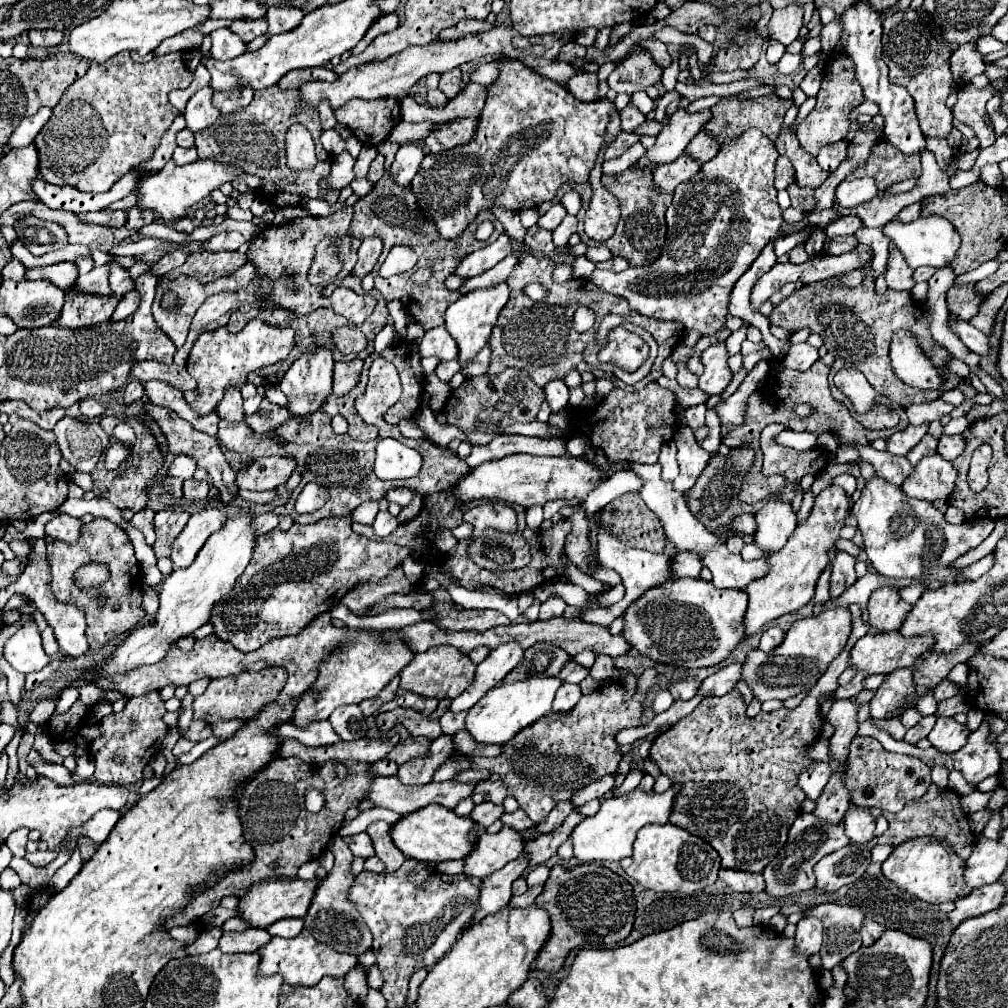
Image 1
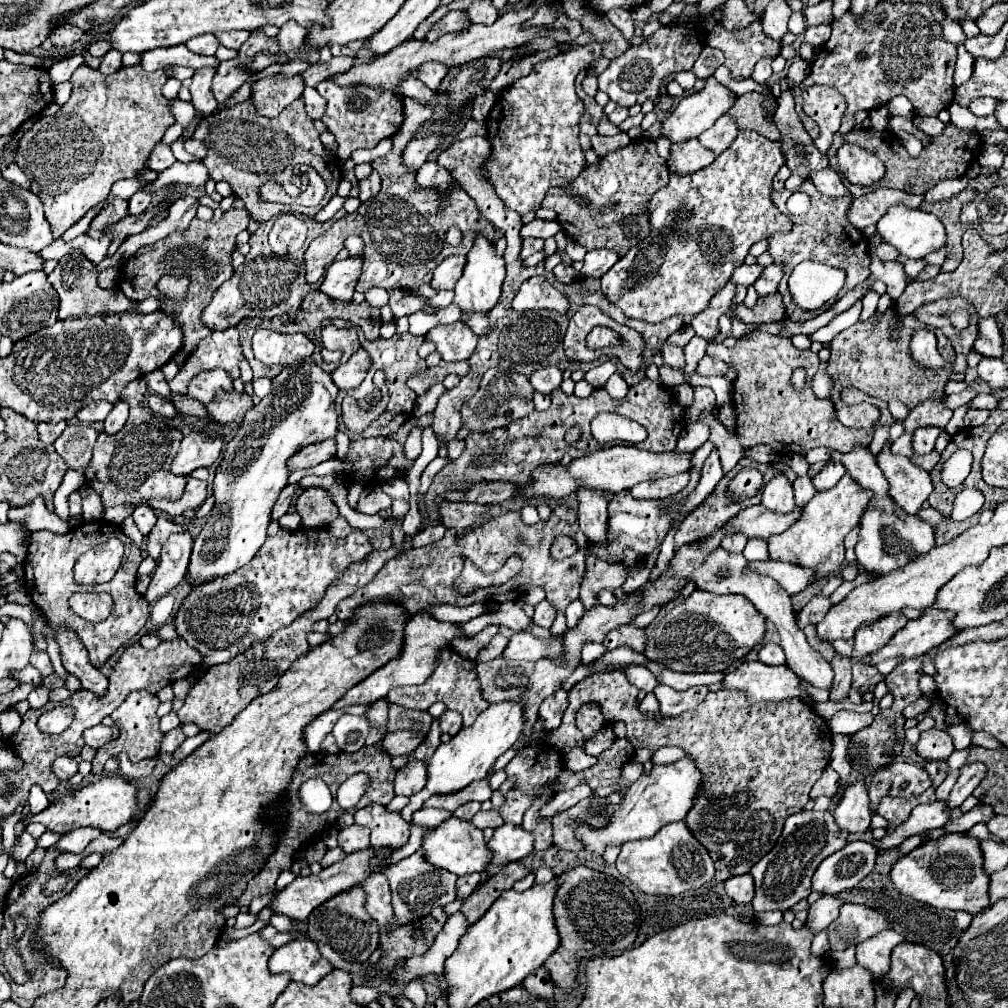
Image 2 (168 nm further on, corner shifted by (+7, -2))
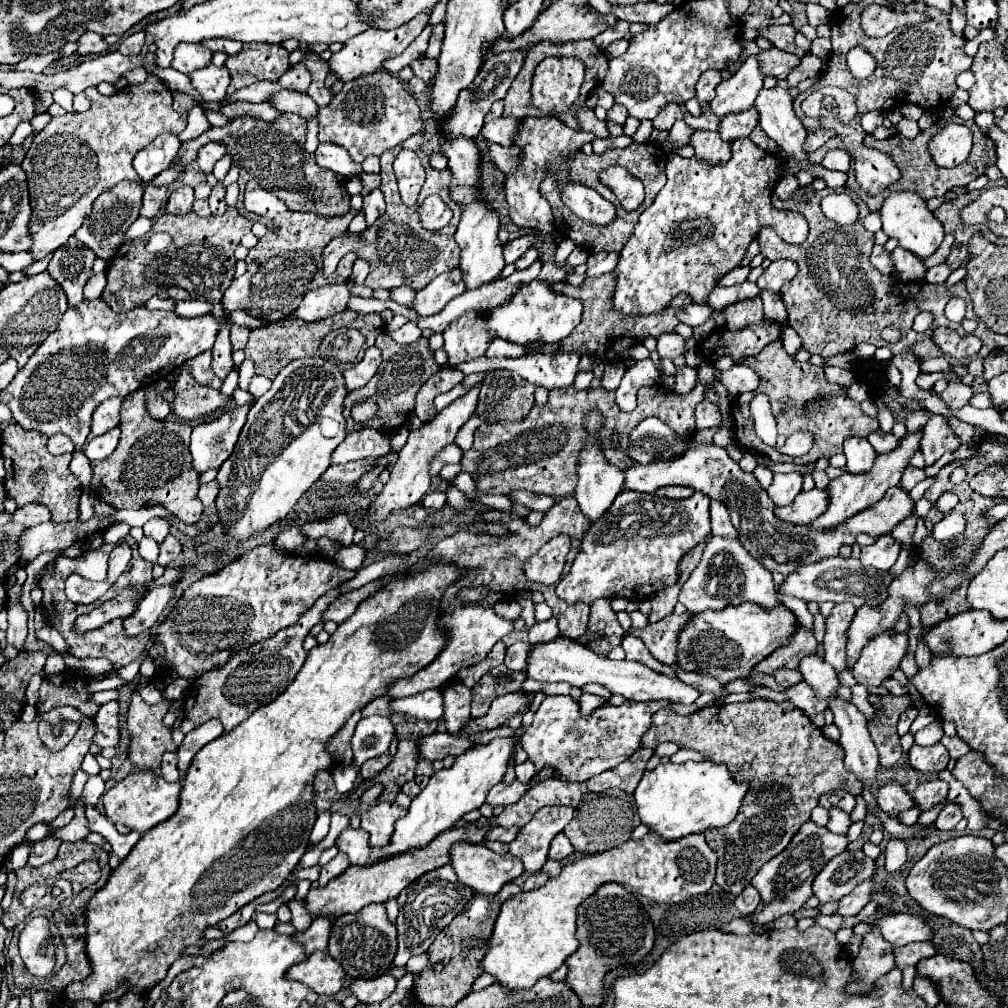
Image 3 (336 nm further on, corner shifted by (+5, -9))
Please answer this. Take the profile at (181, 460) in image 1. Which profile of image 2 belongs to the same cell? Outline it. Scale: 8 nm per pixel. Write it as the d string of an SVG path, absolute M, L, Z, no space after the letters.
M192 432L184 436L182 446L172 462L172 474L188 476L200 466L210 466L216 462L222 450L222 434L202 434Z

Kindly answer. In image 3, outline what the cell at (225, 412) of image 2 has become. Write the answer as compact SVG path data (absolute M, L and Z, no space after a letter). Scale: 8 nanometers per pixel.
M184 371L174 385L174 413L180 419L198 421L228 401L230 397L224 397L220 391L196 383L188 371Z

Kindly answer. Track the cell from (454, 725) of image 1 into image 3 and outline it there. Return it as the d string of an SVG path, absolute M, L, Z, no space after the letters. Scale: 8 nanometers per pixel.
M458 679L444 689L444 723L450 735L458 735L460 727L470 719L472 689L464 687Z

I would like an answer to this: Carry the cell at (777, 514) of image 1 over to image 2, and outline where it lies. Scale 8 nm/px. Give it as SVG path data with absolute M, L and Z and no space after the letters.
M776 476L764 486L762 506L770 512L780 512L780 514L788 514L796 508L792 484L786 480L786 476Z

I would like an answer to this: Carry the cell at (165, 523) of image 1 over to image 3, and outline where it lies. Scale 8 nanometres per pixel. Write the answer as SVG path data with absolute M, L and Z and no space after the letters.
M168 535L166 541L160 545L160 557L158 557L158 563L162 567L166 567L172 559L176 559L178 555L182 553L182 545L180 541L174 537L174 535Z

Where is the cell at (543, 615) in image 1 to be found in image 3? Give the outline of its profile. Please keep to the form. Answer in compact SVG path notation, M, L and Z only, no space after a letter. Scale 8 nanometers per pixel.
M552 617L548 621L536 623L532 629L528 629L528 639L530 643L548 643L558 637L558 621Z

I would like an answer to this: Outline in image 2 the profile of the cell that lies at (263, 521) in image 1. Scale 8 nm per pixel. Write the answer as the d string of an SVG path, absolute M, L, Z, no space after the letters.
M290 484L290 486L286 486L286 488L280 492L280 496L278 496L278 500L276 500L274 508L272 508L272 520L278 520L280 516L284 516L284 514L288 512L296 488L298 488L298 484Z

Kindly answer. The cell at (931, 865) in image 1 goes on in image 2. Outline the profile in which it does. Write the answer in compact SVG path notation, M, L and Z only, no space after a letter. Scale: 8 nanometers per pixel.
M946 834L914 848L910 854L894 862L890 878L896 890L934 908L978 914L988 906L988 876L982 872L982 852L978 848L978 840L966 834Z

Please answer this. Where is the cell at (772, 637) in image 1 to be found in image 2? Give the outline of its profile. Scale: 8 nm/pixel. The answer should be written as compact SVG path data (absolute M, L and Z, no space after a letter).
M772 640L762 644L762 648L758 650L758 660L764 662L764 664L770 664L770 666L780 666L780 664L786 662L782 646L776 644L776 642L772 642Z

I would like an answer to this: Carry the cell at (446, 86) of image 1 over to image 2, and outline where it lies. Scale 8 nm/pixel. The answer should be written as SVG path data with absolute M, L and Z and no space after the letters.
M432 62L432 64L422 64L422 68L418 68L418 78L430 88L430 90L438 90L438 86L442 84L444 76L448 74L448 68L444 64Z

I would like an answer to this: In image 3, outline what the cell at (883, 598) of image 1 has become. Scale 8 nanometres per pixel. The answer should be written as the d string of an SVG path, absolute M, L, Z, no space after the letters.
M882 633L868 641L868 645L862 649L862 655L858 663L852 669L852 675L858 683L868 687L880 687L884 679L892 677L892 673L898 669L900 659L904 657L908 647L907 633L892 635Z

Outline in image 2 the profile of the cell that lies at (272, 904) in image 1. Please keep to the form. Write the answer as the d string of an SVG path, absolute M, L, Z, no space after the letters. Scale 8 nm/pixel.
M366 848L362 852L348 854L344 860L340 860L340 862L324 868L320 874L310 874L308 878L298 876L290 886L286 886L284 890L276 892L274 898L272 898L272 902L268 906L272 908L274 914L284 914L288 918L294 918L294 920L302 920L304 922L318 904L326 902L330 896L336 896L338 892L344 892L344 890L348 890L352 886L358 886L372 872L370 866L368 866L368 858L372 858L372 856L388 856L388 852L390 850L374 852L374 848Z

